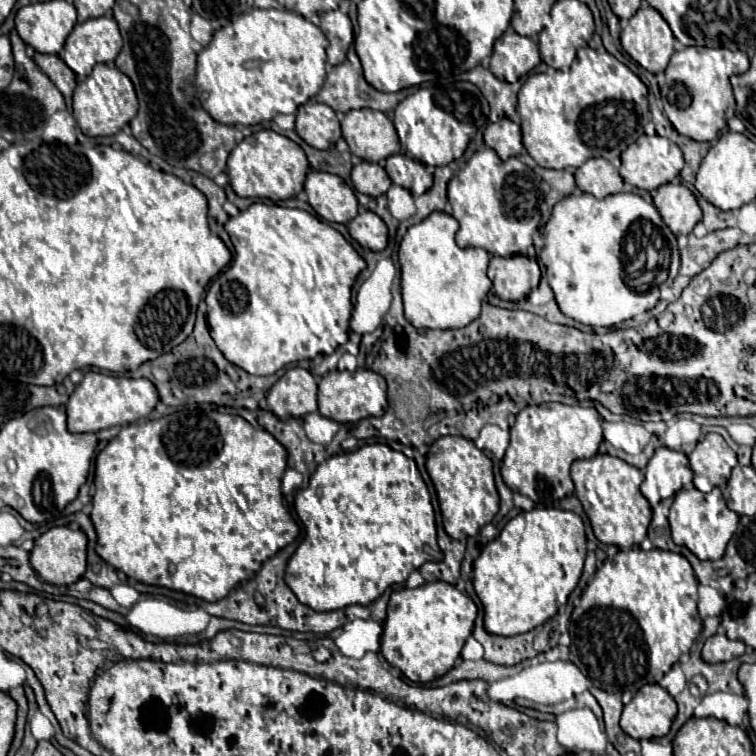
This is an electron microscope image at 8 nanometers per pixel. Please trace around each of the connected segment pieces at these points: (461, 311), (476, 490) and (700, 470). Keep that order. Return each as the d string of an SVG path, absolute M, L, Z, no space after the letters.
M432 212L422 222L410 226L400 242L398 260L402 274L402 298L404 298L404 316L414 328L464 328L472 320L480 316L482 298L488 294L492 282L486 276L490 256L484 248L458 248L454 242L454 234L458 230L458 222L446 212Z
M440 436L426 454L426 470L436 488L444 530L458 540L476 536L499 511L499 494L494 486L492 460L462 436Z
M706 434L688 456L693 470L693 484L702 492L710 492L714 486L724 488L730 470L738 465L738 458L734 450L724 442L720 434Z

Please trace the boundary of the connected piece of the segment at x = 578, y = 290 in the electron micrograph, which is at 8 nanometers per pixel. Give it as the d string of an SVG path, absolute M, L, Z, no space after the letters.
M592 194L566 196L554 206L548 224L544 226L544 248L540 252L540 260L546 266L548 284L554 292L556 304L564 316L568 316L576 322L588 324L588 326L610 328L624 320L634 318L636 314L640 314L644 310L652 310L656 306L656 302L660 300L658 286L650 288L646 284L636 284L636 282L626 280L624 254L628 254L626 244L628 244L628 240L632 240L632 238L628 238L628 234L632 232L632 224L638 224L642 220L650 222L654 226L654 230L666 232L666 224L662 222L656 206L648 204L638 194L612 194L602 200L594 198Z

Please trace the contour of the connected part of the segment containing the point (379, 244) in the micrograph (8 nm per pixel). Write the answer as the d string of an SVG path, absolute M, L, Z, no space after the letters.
M362 210L348 224L350 236L362 246L370 250L384 250L388 244L388 228L380 216L370 210Z

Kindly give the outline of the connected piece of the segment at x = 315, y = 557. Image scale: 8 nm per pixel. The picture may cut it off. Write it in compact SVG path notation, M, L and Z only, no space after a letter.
M366 444L354 452L334 454L324 460L310 476L308 488L296 492L294 508L304 524L306 538L288 560L288 576L284 580L302 604L318 612L338 610L350 604L366 606L390 584L406 582L408 574L424 562L442 558L436 542L434 508L416 462L386 444Z

